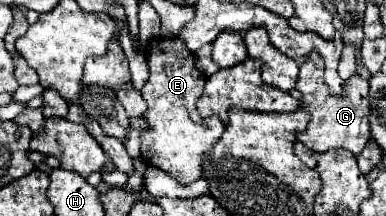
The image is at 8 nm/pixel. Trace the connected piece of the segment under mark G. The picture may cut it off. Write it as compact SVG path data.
M312 53L300 65L296 89L302 93L302 107L310 111L312 117L308 129L298 135L298 141L302 141L308 149L318 153L324 153L328 149L348 149L354 155L360 155L370 139L369 83L362 77L352 77L348 81L348 91L344 95L330 95L322 79L322 71L324 71L322 59L316 53Z

